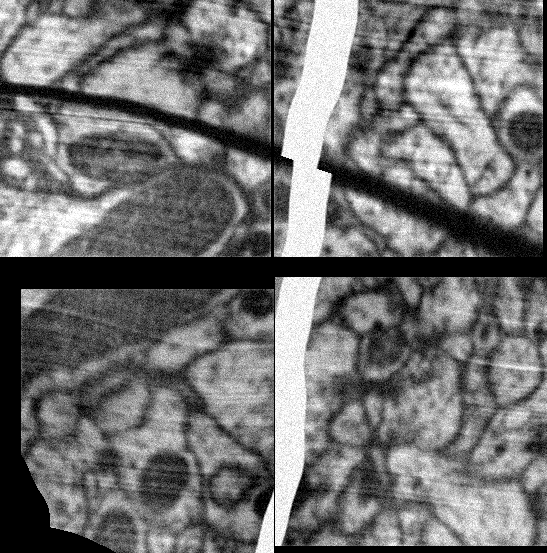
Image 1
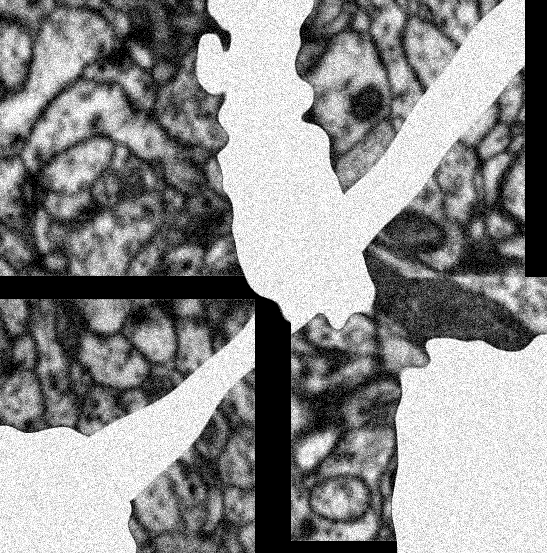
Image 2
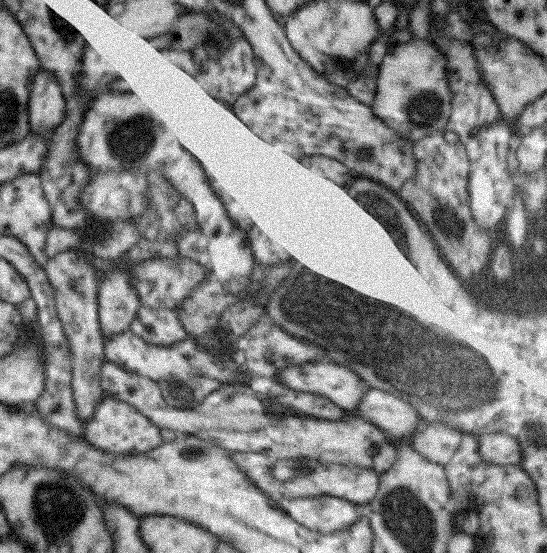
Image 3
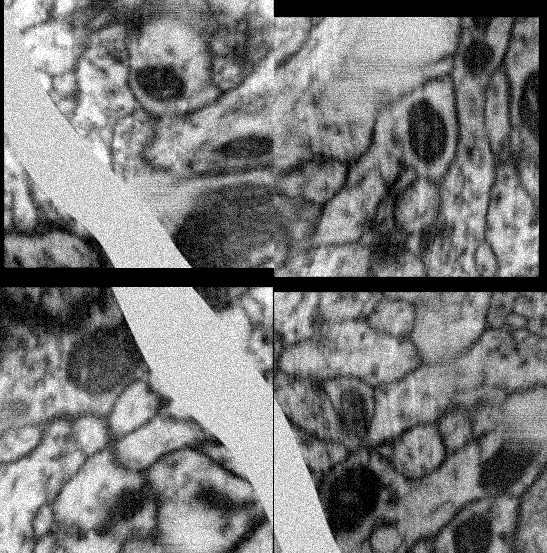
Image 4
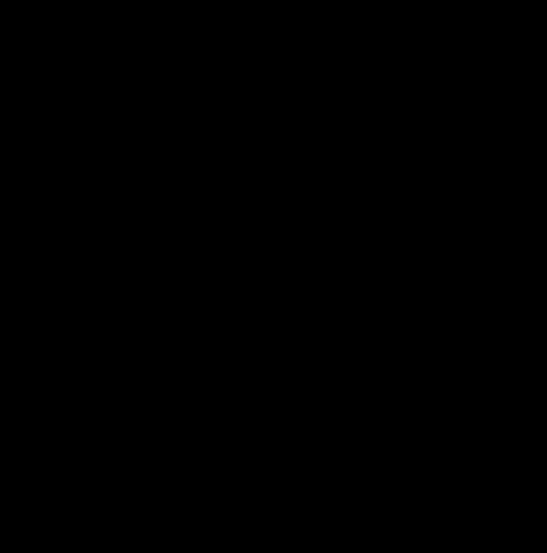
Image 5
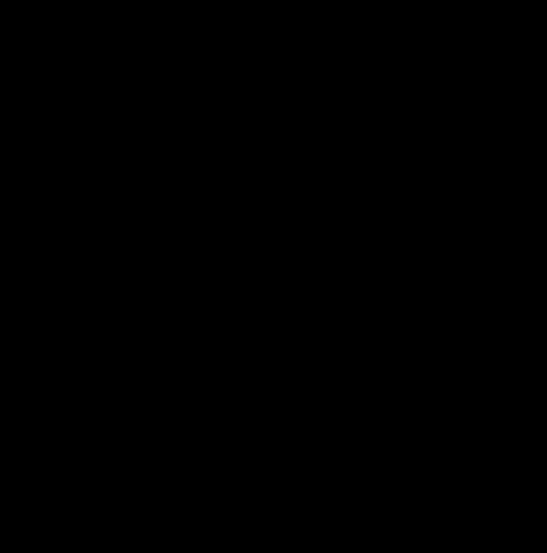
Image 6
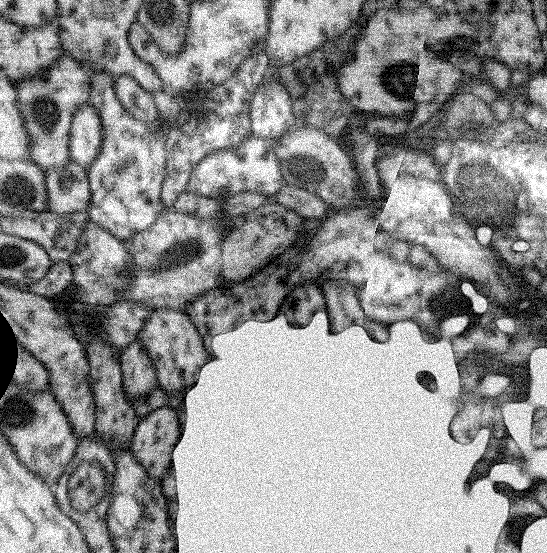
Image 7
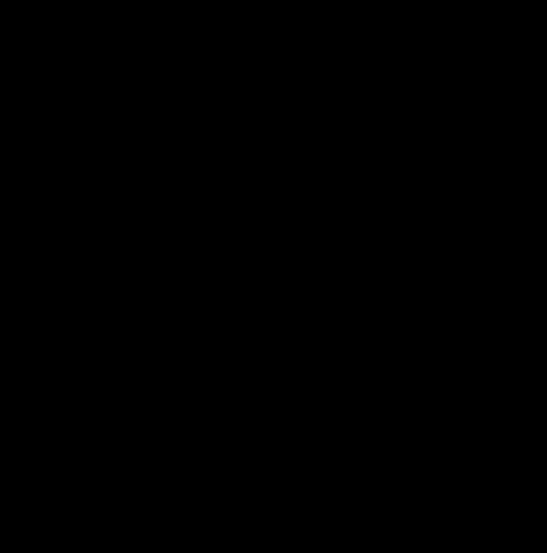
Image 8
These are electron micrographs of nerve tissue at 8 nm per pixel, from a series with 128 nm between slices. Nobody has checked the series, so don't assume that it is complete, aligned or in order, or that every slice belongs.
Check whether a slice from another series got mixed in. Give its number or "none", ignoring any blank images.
none

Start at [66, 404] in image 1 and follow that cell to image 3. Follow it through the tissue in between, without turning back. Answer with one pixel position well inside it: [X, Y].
[503, 450]

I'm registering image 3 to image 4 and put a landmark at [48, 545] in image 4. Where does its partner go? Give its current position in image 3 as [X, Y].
[469, 546]

